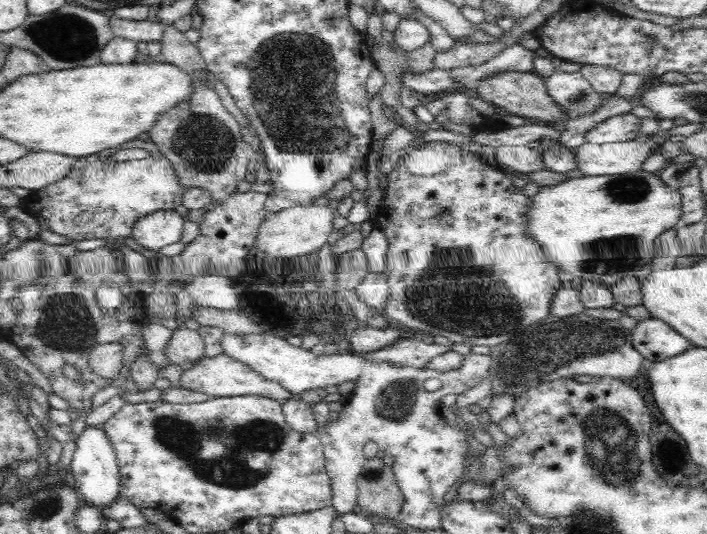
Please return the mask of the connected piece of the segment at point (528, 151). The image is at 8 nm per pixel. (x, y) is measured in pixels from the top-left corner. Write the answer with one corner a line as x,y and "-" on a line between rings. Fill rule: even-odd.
504,145
494,149
498,164
506,164
506,166
518,172
530,174
530,172
536,172
536,170
545,169
542,157
540,157
536,148
530,148
528,145

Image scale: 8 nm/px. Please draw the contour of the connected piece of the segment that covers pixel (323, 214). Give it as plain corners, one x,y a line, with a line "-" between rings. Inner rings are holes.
329,205
292,206
267,216
260,226
254,246
267,257
294,258
304,254
315,254
324,246
332,234
335,211

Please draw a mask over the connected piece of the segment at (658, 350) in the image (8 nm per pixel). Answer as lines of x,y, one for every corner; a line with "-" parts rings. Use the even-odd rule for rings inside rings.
654,317
638,321
631,335
632,347
642,354
647,365
672,358
691,347
676,329

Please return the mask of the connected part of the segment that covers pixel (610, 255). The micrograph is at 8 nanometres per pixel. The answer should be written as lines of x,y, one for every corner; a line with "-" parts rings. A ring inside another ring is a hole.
641,168
634,172
614,175
584,175
570,178
556,186
540,187
537,194
530,197
530,210
526,214
529,226
526,233
540,245
550,261
572,276
581,280
598,282
602,274
612,276
610,282
618,282
624,276
632,277
634,272
653,260
654,240
668,230
674,229
680,221
680,191
672,188
653,172

